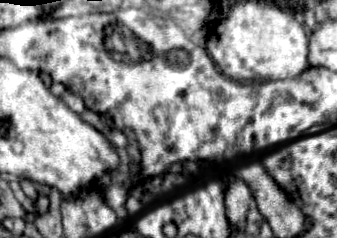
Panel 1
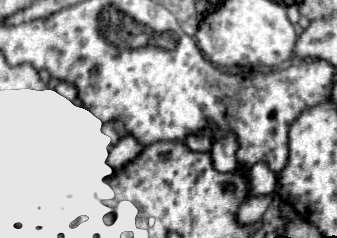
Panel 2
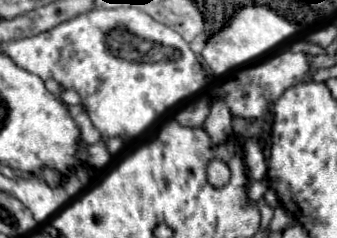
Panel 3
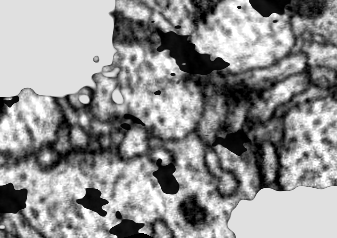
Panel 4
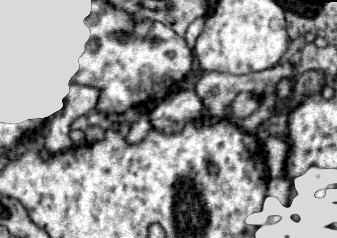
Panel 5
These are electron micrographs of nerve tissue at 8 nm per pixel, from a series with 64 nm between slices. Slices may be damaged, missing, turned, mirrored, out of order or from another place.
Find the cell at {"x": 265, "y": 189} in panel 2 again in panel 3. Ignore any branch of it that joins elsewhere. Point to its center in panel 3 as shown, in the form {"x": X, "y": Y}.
{"x": 255, "y": 161}

